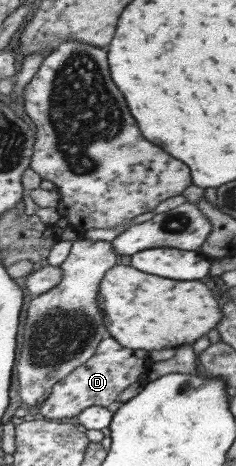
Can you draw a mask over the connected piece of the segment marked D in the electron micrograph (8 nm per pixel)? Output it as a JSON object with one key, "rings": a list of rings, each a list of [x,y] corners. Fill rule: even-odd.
{"rings":[[[113,337],[105,339],[97,348],[96,354],[87,363],[78,367],[71,375],[56,384],[53,395],[38,408],[44,418],[63,419],[79,418],[88,407],[109,407],[117,402],[133,384],[139,384],[141,379],[149,373],[149,351],[133,351],[117,343]]]}

